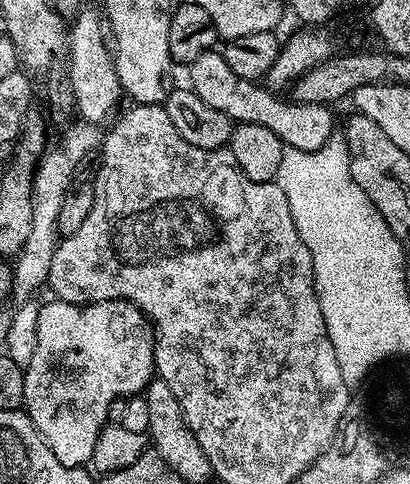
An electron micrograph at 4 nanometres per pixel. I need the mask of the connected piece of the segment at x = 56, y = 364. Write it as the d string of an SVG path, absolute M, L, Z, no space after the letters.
M56 298L50 299L50 301L50 304L41 304L38 307L38 328L35 350L30 364L24 367L25 402L23 408L30 422L35 425L41 437L45 439L45 445L49 447L51 454L55 454L55 458L59 458L59 462L63 462L63 466L80 468L88 465L92 461L93 451L95 450L95 438L99 438L102 428L105 427L111 416L109 411L111 402L115 402L119 398L128 398L144 393L145 387L149 385L150 380L154 379L153 329L145 313L136 304L124 298L119 300L100 300L94 304L72 304L71 302L63 302Z

